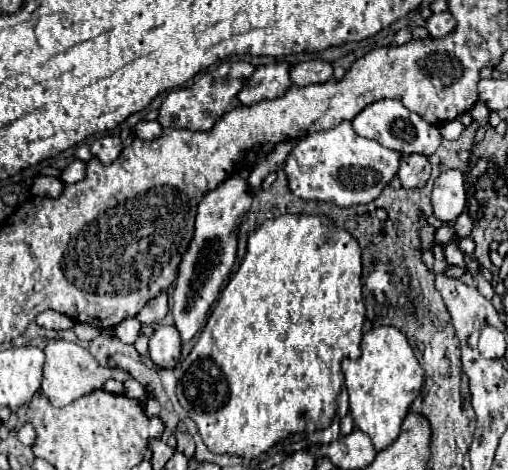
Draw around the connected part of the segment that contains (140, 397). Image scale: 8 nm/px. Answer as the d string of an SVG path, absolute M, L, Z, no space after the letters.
M131 379L131 381L125 381L125 387L127 387L127 397L139 401L141 405L145 405L147 401L147 395L145 395L145 389L139 385L137 379Z

